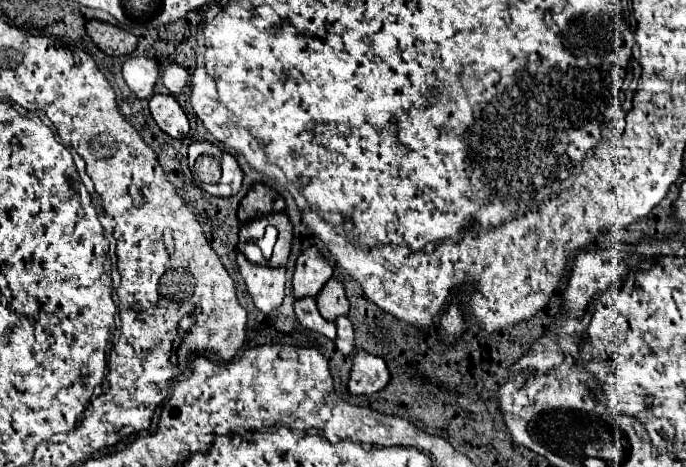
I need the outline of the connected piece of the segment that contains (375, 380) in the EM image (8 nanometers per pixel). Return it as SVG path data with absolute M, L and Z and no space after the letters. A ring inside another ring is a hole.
M359 351L355 355L355 363L349 377L349 393L353 395L369 395L381 391L391 379L391 373L381 357L369 355L367 351Z

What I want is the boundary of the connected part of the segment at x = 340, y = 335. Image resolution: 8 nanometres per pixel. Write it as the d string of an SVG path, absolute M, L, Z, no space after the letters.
M339 317L339 319L335 321L335 325L337 325L337 339L335 339L337 349L339 349L345 357L349 357L349 355L353 353L353 349L355 349L353 325L351 325L351 321L349 321L347 317Z

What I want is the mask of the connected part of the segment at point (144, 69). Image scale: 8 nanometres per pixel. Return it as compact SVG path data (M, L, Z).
M131 57L123 63L123 79L139 99L149 99L157 81L157 63L147 57Z

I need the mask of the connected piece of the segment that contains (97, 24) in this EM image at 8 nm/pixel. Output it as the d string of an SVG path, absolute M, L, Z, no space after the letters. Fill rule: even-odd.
M91 19L91 21L87 21L85 27L87 27L89 37L95 41L95 45L101 51L105 51L107 55L119 57L119 55L129 55L135 51L137 37L117 25L111 25L111 23L105 23L99 19Z

